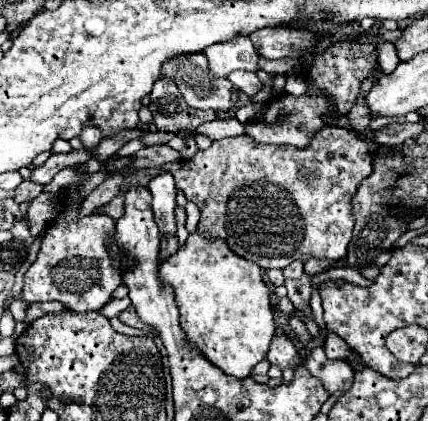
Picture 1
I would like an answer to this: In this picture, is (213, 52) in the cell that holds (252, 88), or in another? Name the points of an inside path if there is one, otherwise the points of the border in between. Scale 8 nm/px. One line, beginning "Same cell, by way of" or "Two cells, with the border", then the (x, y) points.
Two cells, with the border (227, 78), (230, 74), (232, 74), (232, 72), (253, 72), (255, 75), (259, 76), (259, 79), (261, 79), (261, 81), (263, 81), (263, 85)

